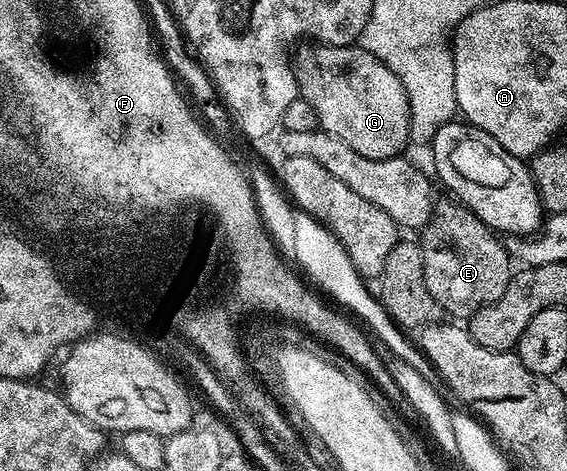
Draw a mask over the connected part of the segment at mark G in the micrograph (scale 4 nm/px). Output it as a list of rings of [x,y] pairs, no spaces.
[[[301,45],[295,51],[295,70],[297,89],[300,98],[305,99],[311,109],[315,109],[320,130],[351,145],[363,157],[385,159],[402,154],[409,143],[409,98],[403,89],[403,81],[375,58],[370,51],[360,45],[348,47],[330,47],[328,45]]]

